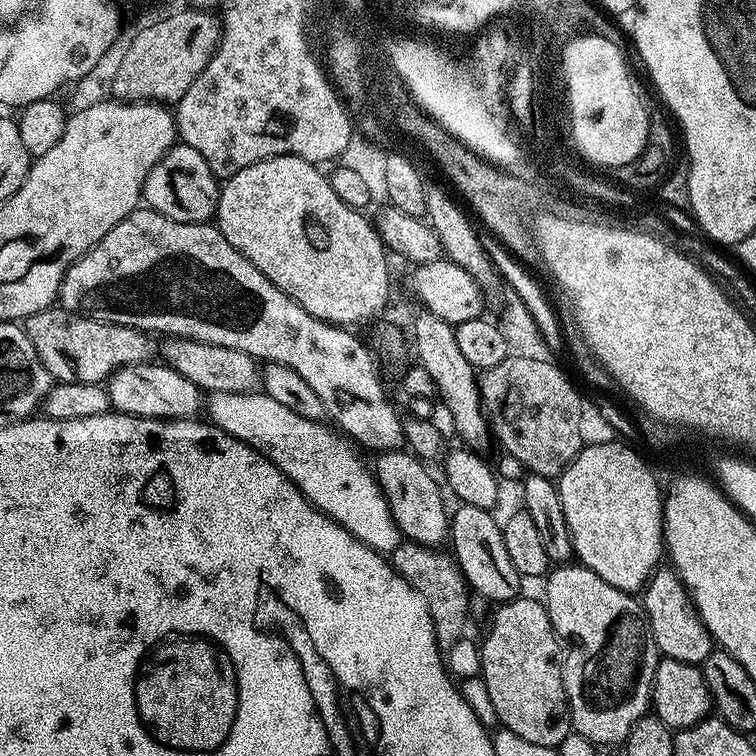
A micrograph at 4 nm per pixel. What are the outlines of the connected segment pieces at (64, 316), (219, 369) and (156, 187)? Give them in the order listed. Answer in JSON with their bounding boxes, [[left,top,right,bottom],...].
[[22,306,154,384],[158,336,262,394],[143,142,221,224]]

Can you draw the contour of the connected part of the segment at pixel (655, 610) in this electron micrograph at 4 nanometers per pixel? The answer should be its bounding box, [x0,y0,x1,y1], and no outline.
[642,567,714,665]

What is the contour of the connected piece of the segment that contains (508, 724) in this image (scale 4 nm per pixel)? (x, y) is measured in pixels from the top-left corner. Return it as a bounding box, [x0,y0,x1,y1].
[479,600,572,748]

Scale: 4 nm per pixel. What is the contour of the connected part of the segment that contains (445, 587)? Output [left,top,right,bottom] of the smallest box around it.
[390,542,470,650]

